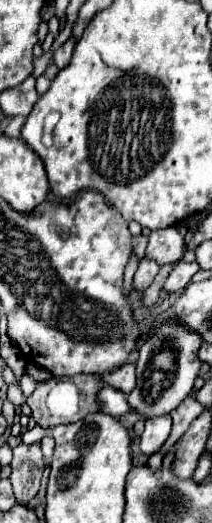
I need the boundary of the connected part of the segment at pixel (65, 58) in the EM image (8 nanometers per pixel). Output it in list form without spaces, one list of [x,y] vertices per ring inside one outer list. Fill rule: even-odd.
[[[71,36],[57,52],[55,52],[55,56],[53,56],[53,62],[59,66],[59,68],[65,68],[67,64],[69,64],[69,58],[71,58],[71,52],[73,52],[73,48],[75,48],[75,36]]]

